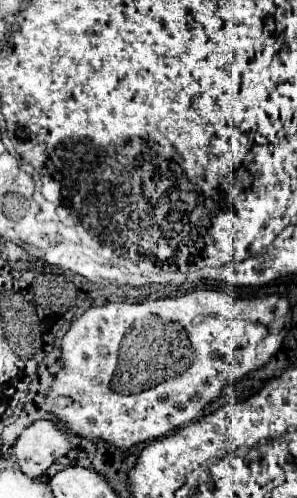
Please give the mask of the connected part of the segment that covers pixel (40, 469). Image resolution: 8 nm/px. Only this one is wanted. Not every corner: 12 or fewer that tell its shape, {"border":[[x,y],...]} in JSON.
{"border":[[52,420],[34,422],[14,446],[20,470],[40,478],[72,448]]}

